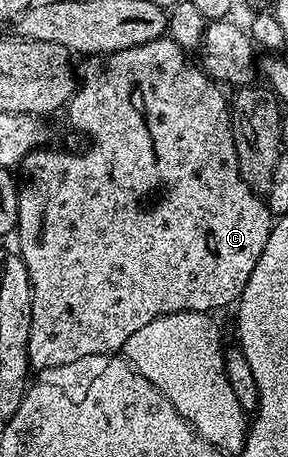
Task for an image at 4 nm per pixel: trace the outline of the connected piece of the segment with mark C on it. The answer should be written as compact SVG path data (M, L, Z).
M161 37L148 41L147 44L136 45L134 48L120 49L119 52L112 52L109 55L91 55L83 58L82 68L79 66L76 71L76 83L73 95L70 96L69 103L64 108L64 115L70 118L70 123L78 131L90 135L91 147L87 151L50 151L51 149L39 149L28 153L20 164L22 179L17 180L18 184L18 225L16 236L18 235L17 254L22 256L24 265L28 269L30 278L30 288L32 289L32 321L28 329L28 357L31 368L35 372L41 373L50 367L68 365L72 361L80 361L80 357L92 357L93 355L112 355L123 350L128 337L136 329L141 329L150 321L155 321L161 315L174 314L177 311L202 311L213 312L213 307L226 307L237 304L238 298L242 296L244 285L248 285L248 277L252 277L252 269L256 269L256 261L260 261L260 253L264 253L264 245L268 245L270 228L272 226L272 216L266 207L266 200L261 194L255 193L251 187L240 177L240 169L236 161L236 145L234 144L234 134L230 128L230 109L227 96L222 96L223 88L215 85L210 76L202 70L201 66L192 64L186 60L187 52L183 48L177 47L174 40L169 37Z

